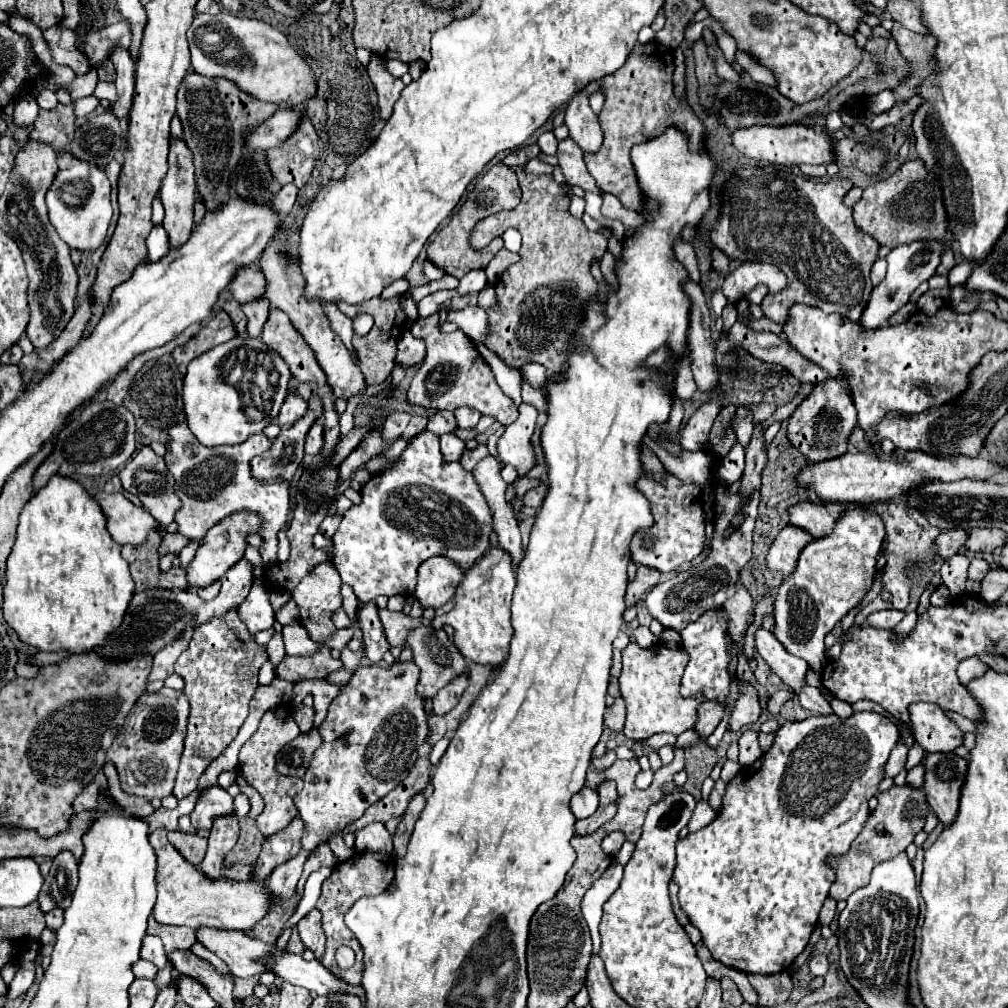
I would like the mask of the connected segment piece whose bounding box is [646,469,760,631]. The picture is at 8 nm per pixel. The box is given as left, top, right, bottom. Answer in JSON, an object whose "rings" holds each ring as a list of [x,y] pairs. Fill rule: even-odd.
{"rings":[[[712,469],[712,487],[714,487],[716,517],[714,517],[714,539],[710,555],[700,565],[690,567],[664,583],[658,583],[646,597],[648,611],[666,629],[682,631],[690,621],[696,621],[702,613],[722,607],[722,603],[728,599],[728,591],[740,579],[740,569],[752,559],[752,531],[758,517],[760,491],[756,489],[748,497],[744,497],[740,491],[730,493],[730,485],[720,477],[718,469]],[[738,515],[744,517],[742,525],[736,527],[732,533],[728,533],[732,529],[732,519]]]}

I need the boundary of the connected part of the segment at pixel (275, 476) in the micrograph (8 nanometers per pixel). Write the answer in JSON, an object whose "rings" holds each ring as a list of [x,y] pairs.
{"rings":[[[306,413],[302,421],[296,421],[292,427],[282,429],[274,439],[272,447],[264,455],[256,455],[250,461],[254,479],[262,483],[290,481],[302,463],[304,457],[304,437],[310,425],[316,421],[312,413]]]}

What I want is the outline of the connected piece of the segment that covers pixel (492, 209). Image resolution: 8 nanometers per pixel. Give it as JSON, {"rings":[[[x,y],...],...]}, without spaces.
{"rings":[[[504,163],[492,165],[482,175],[482,179],[474,185],[474,189],[468,193],[468,197],[462,203],[462,207],[452,215],[450,223],[428,245],[428,261],[432,261],[436,267],[444,269],[448,275],[454,275],[456,279],[460,279],[462,275],[466,275],[472,269],[484,269],[492,261],[492,257],[504,247],[502,245],[502,239],[496,237],[492,241],[492,245],[484,247],[482,251],[474,251],[468,245],[468,237],[470,237],[474,225],[480,219],[484,219],[484,217],[488,217],[492,213],[498,213],[502,209],[514,209],[514,205],[518,205],[518,201],[520,201],[520,187],[518,187],[518,179],[516,179],[514,169],[508,167],[508,165],[504,165]]]}

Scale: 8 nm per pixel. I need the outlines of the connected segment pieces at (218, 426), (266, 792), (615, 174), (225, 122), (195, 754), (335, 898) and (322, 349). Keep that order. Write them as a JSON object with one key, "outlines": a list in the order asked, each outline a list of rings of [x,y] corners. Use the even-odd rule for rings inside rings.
{"outlines":[[[[236,337],[210,349],[210,353],[202,353],[202,357],[190,361],[184,375],[182,401],[190,431],[206,447],[238,445],[246,441],[250,435],[262,431],[272,419],[276,419],[288,395],[286,385],[290,377],[288,365],[278,353],[264,345],[262,339]],[[254,373],[270,373],[268,383],[258,385]],[[252,383],[254,393],[250,387]]],[[[282,703],[282,705],[276,705],[264,713],[264,717],[260,719],[258,731],[240,749],[238,769],[242,771],[246,781],[262,795],[262,799],[266,803],[264,811],[256,817],[256,825],[262,831],[262,835],[266,835],[266,837],[282,831],[286,825],[290,825],[290,821],[294,817],[298,817],[298,809],[294,805],[294,795],[302,789],[302,779],[300,777],[284,777],[284,775],[276,773],[276,769],[274,769],[274,759],[276,759],[278,749],[288,744],[290,739],[296,737],[298,733],[300,733],[300,729],[292,717],[292,707],[288,703]]],[[[636,43],[634,51],[628,55],[628,61],[622,65],[622,69],[618,69],[618,73],[612,73],[602,81],[592,81],[584,89],[586,95],[592,95],[594,91],[602,89],[606,97],[606,103],[600,113],[600,125],[604,131],[602,147],[596,153],[584,153],[584,163],[588,167],[588,173],[596,179],[598,187],[606,193],[616,195],[622,205],[632,211],[638,211],[642,205],[642,195],[630,161],[632,145],[654,139],[670,125],[676,125],[678,129],[686,131],[686,135],[690,137],[690,149],[698,151],[704,145],[704,125],[688,105],[688,99],[674,95],[674,67],[676,65],[672,61],[666,61],[660,45]]],[[[196,71],[188,73],[178,89],[178,115],[184,125],[184,139],[194,153],[196,185],[208,211],[218,203],[228,201],[234,167],[244,149],[244,133],[280,109],[278,103],[260,103],[250,93],[244,93],[234,81],[224,77],[202,77]]],[[[232,609],[226,617],[208,621],[194,629],[188,649],[178,657],[174,671],[184,679],[184,695],[190,703],[188,731],[184,739],[184,753],[176,775],[174,797],[182,799],[196,791],[200,775],[212,759],[216,759],[228,743],[236,737],[240,725],[248,715],[248,701],[258,687],[258,669],[268,661],[268,653],[250,637],[238,613]]],[[[362,853],[362,855],[354,855],[352,859],[340,863],[332,875],[322,883],[322,895],[318,899],[318,909],[322,911],[322,925],[324,925],[324,933],[326,933],[326,943],[330,945],[330,957],[322,957],[320,961],[330,967],[332,973],[340,973],[340,977],[344,981],[350,981],[354,985],[358,985],[362,981],[362,975],[364,975],[364,949],[362,945],[358,943],[358,939],[354,937],[354,933],[346,927],[344,923],[344,915],[352,909],[352,905],[360,899],[360,897],[370,897],[370,895],[380,895],[388,889],[388,885],[392,883],[394,879],[394,865],[396,865],[396,859],[388,853]],[[342,945],[348,945],[354,949],[356,953],[356,963],[352,969],[346,969],[342,971],[336,963],[336,949],[342,947]]],[[[278,233],[278,237],[274,237],[274,241],[268,245],[266,253],[262,253],[260,263],[258,263],[264,277],[268,279],[270,303],[290,317],[292,325],[300,331],[304,341],[312,347],[318,363],[322,365],[322,369],[334,389],[334,395],[336,397],[352,397],[364,387],[364,375],[354,365],[354,361],[352,361],[348,349],[344,347],[344,343],[340,341],[340,337],[330,329],[330,321],[322,311],[322,303],[302,297],[302,289],[306,283],[302,281],[302,273],[298,273],[298,265],[288,265],[284,249],[286,249],[286,237],[282,233]]]]}

